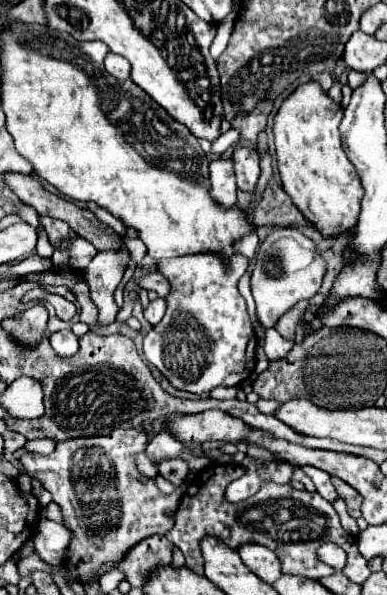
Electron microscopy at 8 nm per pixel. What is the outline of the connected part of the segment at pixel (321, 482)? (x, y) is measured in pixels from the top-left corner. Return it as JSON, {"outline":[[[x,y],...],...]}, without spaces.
{"outline":[[[304,467],[304,473],[314,481],[314,485],[316,485],[316,491],[324,497],[324,499],[328,499],[330,503],[338,497],[338,493],[334,491],[334,487],[332,487],[332,483],[330,483],[330,475],[328,473],[324,473],[322,469],[316,469],[316,467]]]}

